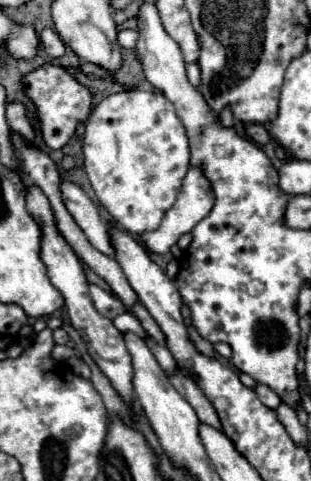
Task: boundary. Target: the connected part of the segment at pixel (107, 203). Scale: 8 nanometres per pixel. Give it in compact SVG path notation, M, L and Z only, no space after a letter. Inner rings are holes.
M123 90L107 96L93 108L85 124L83 156L85 172L105 210L123 230L131 234L145 234L159 228L165 212L173 206L181 190L189 168L189 140L181 120L175 114L175 106L161 92Z

